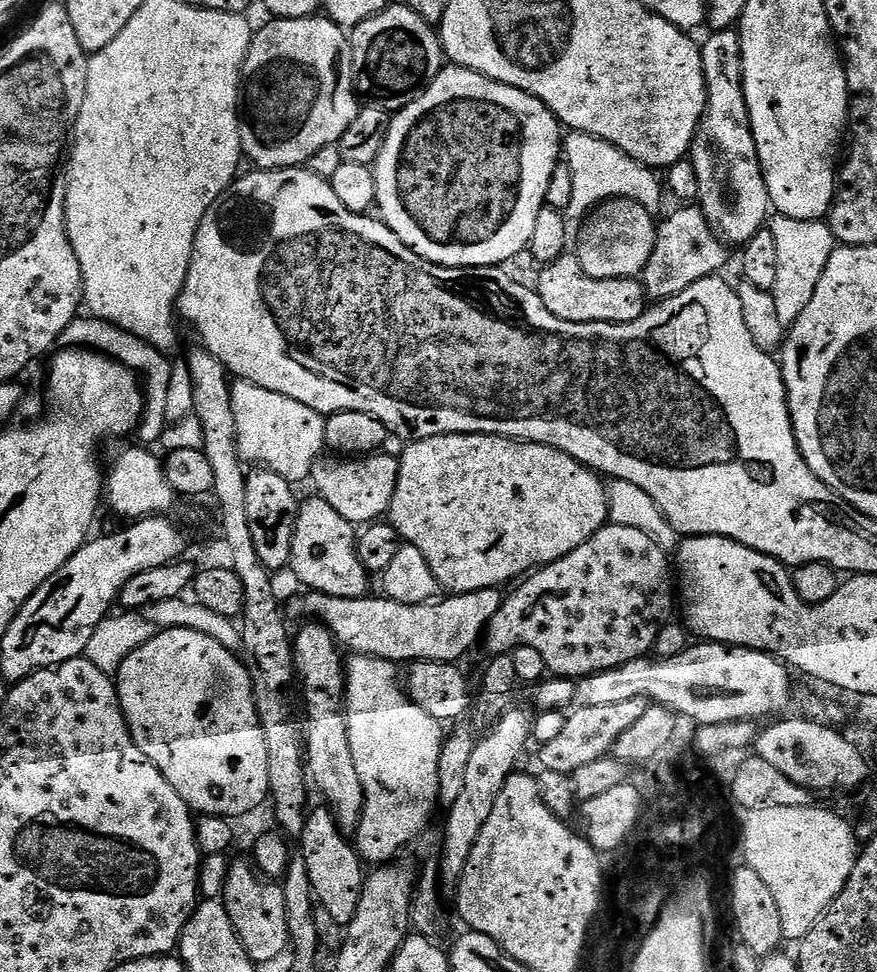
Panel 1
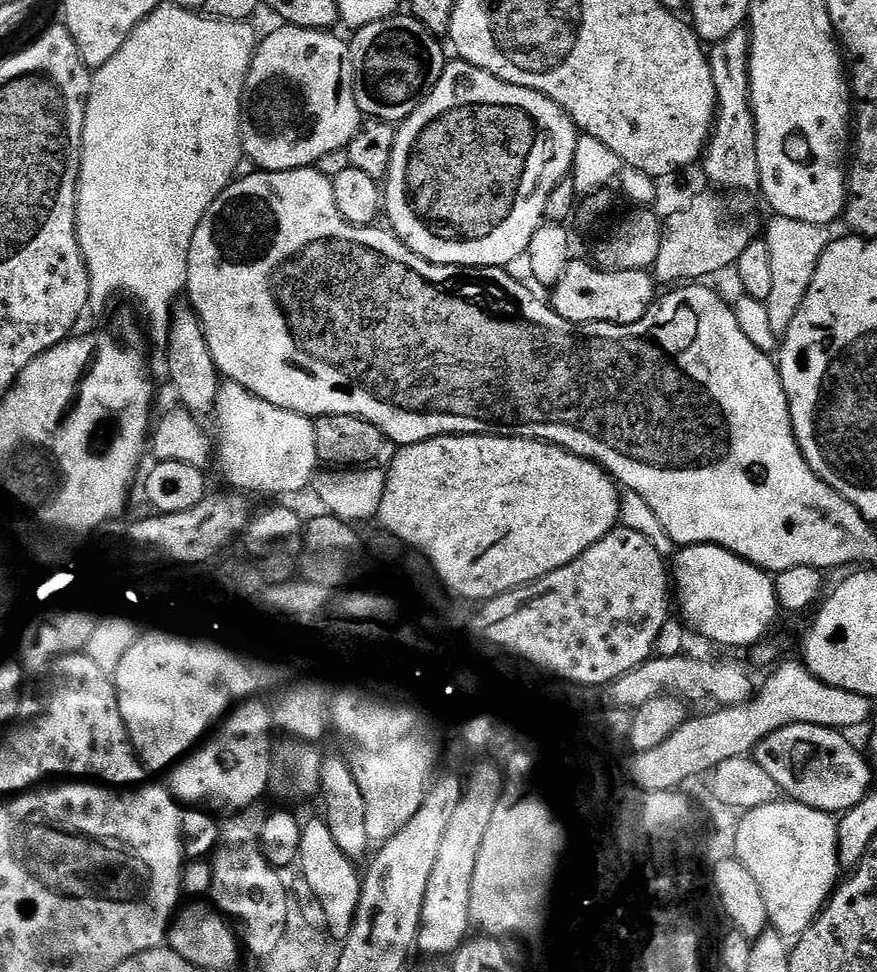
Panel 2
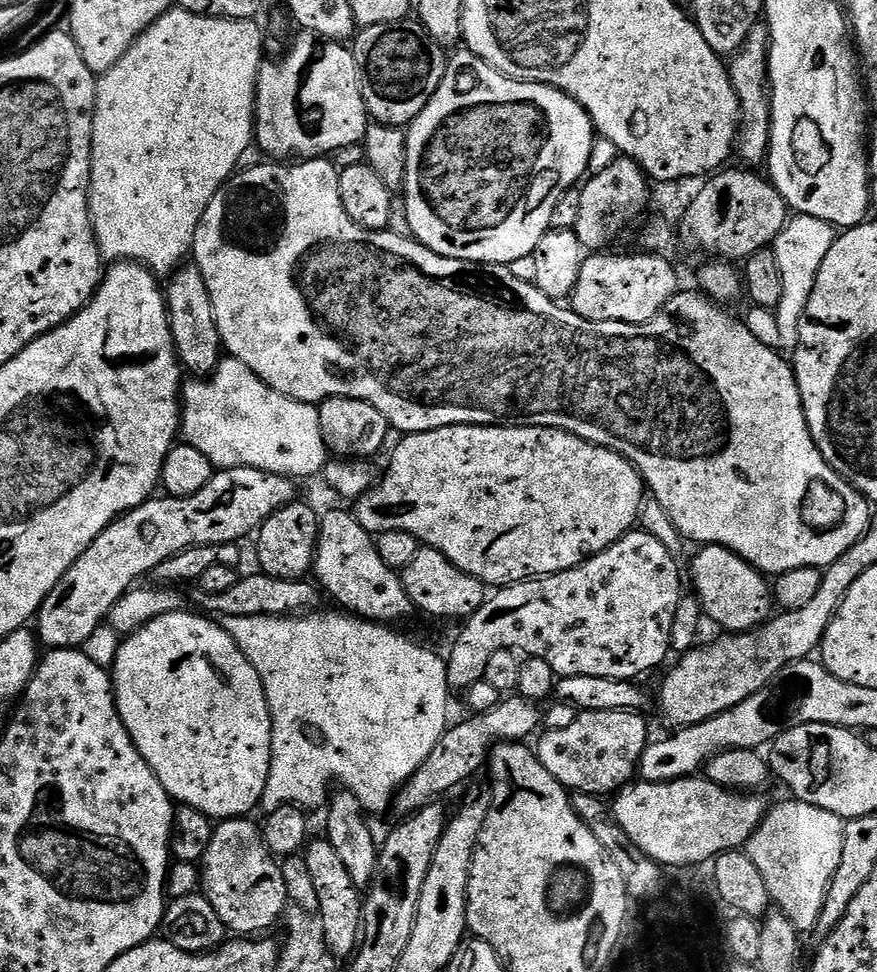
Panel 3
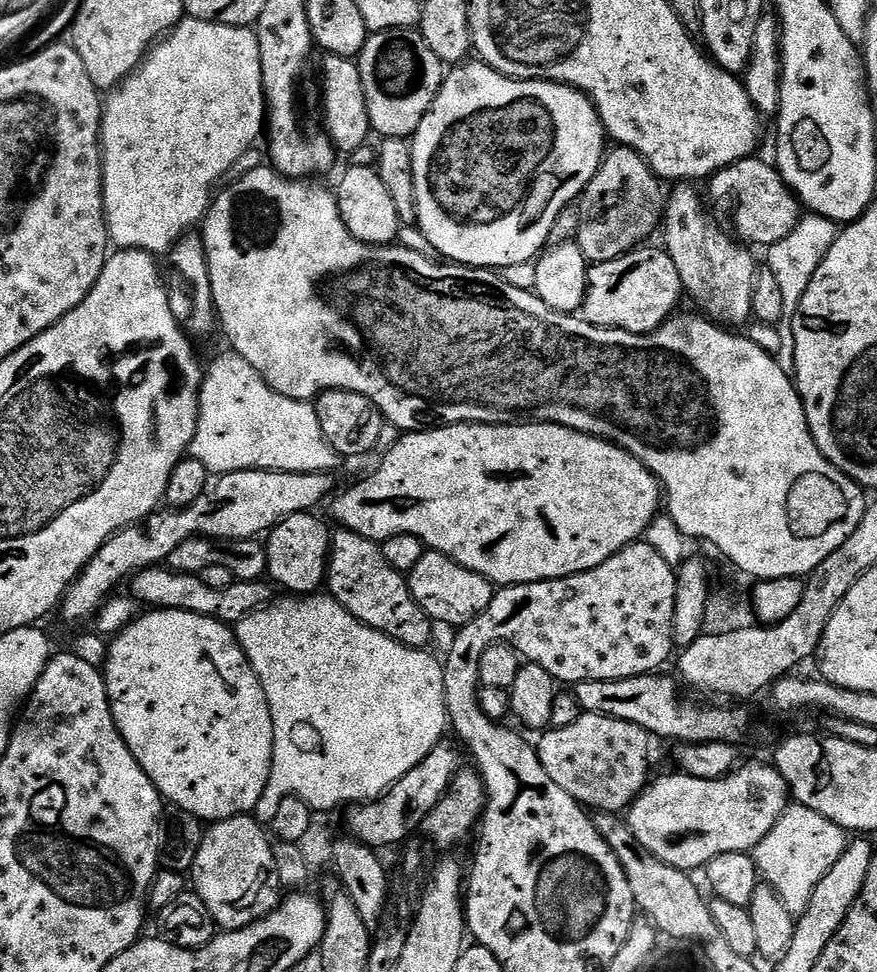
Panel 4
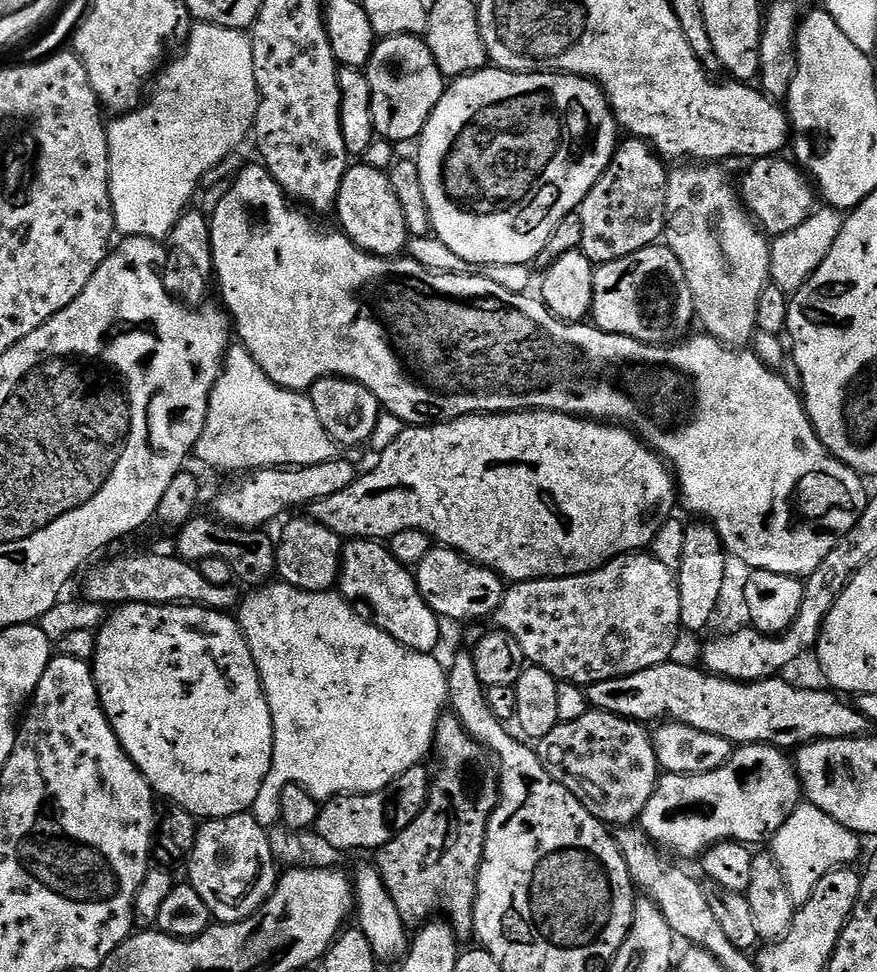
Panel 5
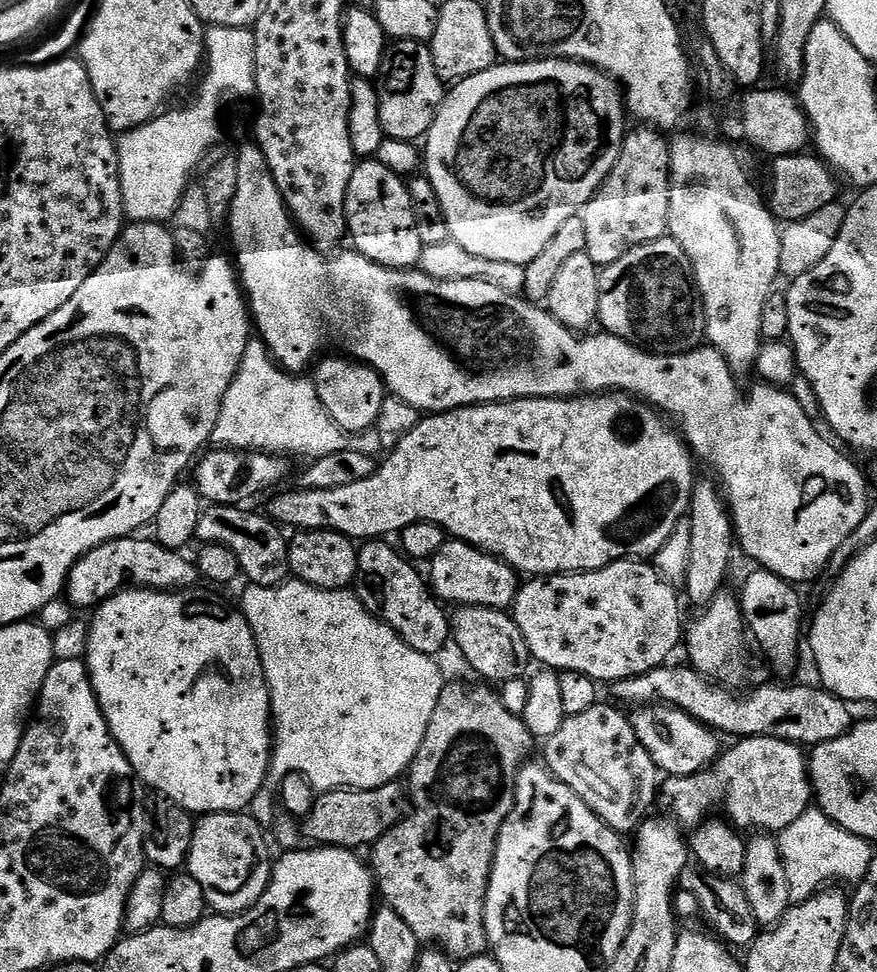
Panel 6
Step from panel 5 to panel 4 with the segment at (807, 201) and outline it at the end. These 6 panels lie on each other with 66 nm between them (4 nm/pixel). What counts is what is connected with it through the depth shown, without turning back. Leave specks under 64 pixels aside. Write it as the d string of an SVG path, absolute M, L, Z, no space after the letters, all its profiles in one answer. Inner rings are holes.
M749 158L723 168L707 181L707 199L720 212L732 216L732 224L736 227L735 235L745 245L761 244L764 250L782 242L794 226L798 226L802 219L802 205L792 193L791 188L776 169L775 163Z

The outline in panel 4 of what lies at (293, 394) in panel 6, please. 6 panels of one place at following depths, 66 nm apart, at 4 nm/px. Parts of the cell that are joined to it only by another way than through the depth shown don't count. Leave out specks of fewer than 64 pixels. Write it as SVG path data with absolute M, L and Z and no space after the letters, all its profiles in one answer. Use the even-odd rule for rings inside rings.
M225 350L221 356L216 356L212 360L212 365L207 365L204 373L204 383L200 385L200 413L198 414L198 424L196 433L192 439L190 449L191 459L202 462L202 466L206 466L209 473L223 474L225 472L245 472L251 468L261 468L267 472L326 472L331 473L332 460L335 458L336 451L330 446L330 442L326 440L318 422L318 414L315 413L315 403L307 400L295 400L294 398L286 398L282 394L278 394L269 384L264 381L258 374L258 370L254 370L254 366L250 366L250 362L246 362L246 358L242 358L237 352Z

